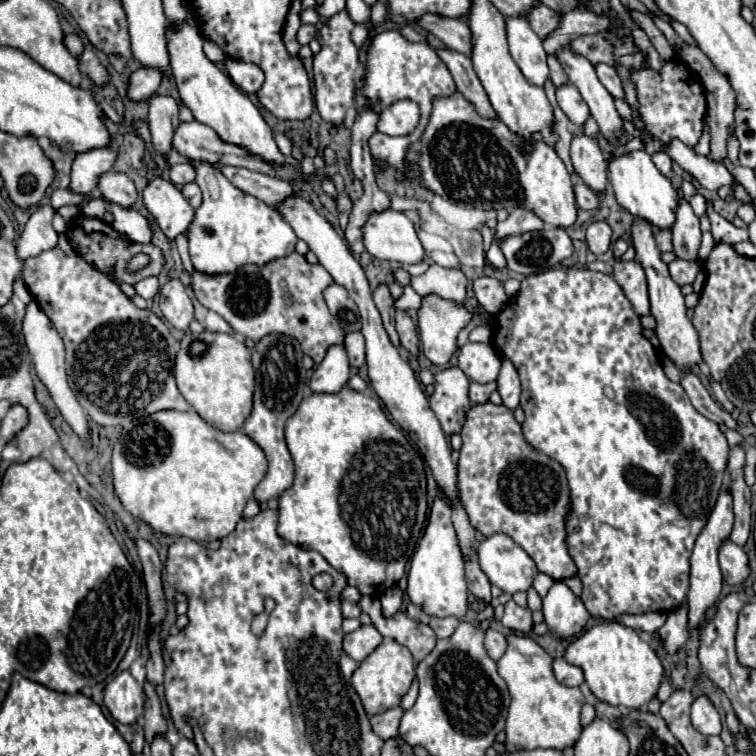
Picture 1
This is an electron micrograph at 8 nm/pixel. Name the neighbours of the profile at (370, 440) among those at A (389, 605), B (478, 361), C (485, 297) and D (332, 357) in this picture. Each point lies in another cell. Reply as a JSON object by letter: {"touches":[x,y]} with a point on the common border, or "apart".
{"A":{"touches":[386,589]},"B":"apart","C":"apart","D":{"touches":[329,393]}}

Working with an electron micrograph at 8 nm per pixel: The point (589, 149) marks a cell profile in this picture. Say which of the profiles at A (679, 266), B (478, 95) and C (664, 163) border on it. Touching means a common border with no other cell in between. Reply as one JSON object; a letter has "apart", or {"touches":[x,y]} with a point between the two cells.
{"A":"apart","B":"apart","C":"apart"}

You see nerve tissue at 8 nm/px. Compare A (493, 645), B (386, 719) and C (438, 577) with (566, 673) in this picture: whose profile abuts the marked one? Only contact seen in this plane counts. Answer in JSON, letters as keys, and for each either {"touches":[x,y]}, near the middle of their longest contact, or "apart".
{"A":"apart","B":"apart","C":"apart"}

